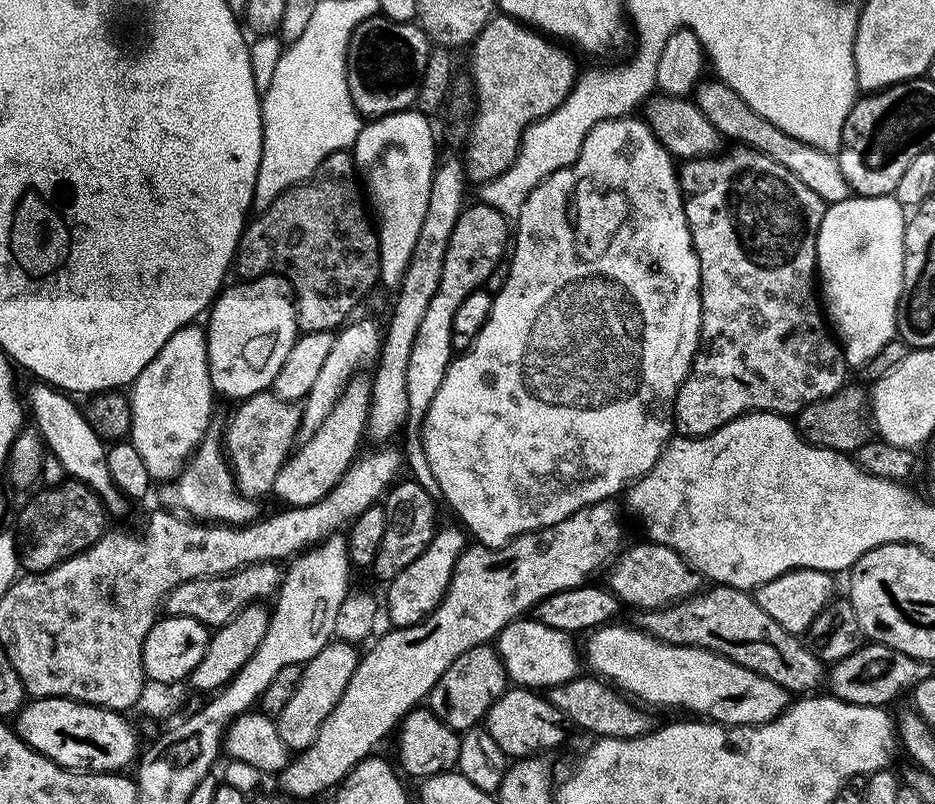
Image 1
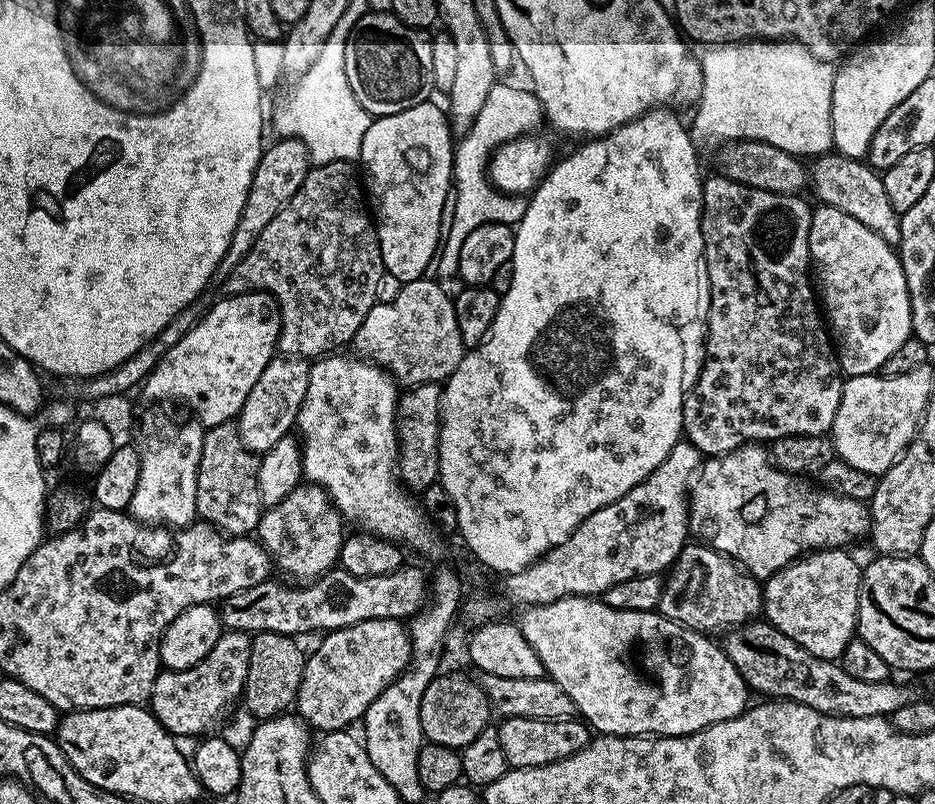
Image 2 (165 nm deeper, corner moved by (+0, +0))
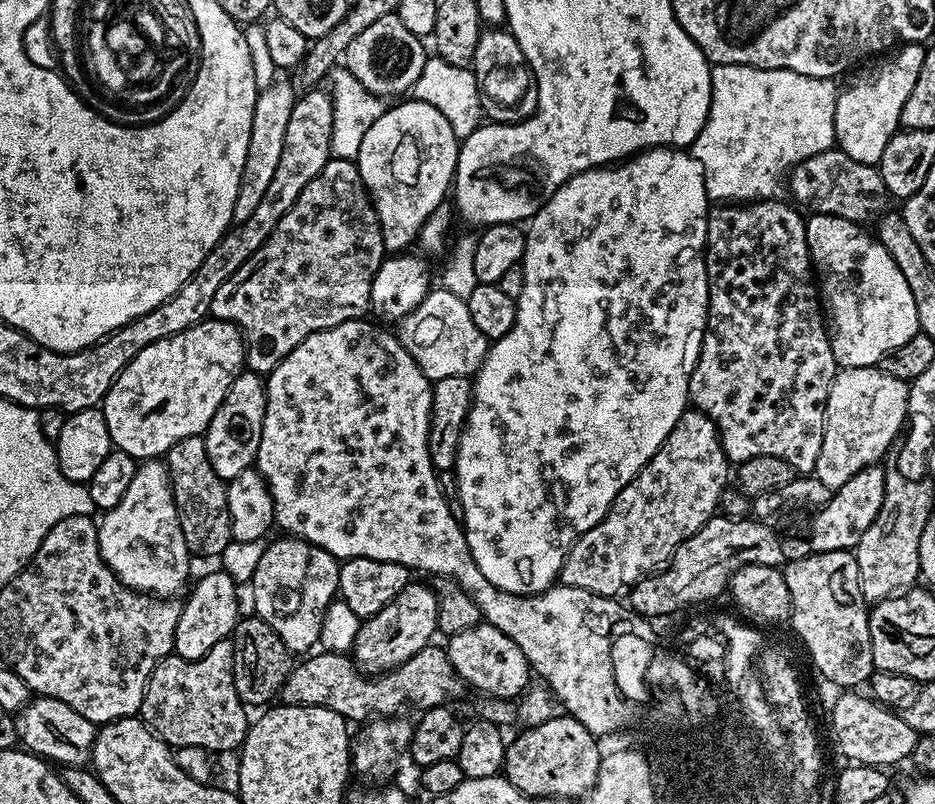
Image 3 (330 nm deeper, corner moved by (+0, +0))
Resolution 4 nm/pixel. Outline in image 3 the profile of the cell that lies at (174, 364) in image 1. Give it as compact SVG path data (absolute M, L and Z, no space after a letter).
M163 459L143 461L137 467L122 502L107 509L101 516L104 517L99 517L96 533L102 558L115 576L133 592L172 598L184 583L189 583L190 553L172 493L172 479Z

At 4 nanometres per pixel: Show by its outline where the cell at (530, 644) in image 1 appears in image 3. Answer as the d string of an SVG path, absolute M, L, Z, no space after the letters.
M481 622L470 630L462 630L450 637L446 651L454 670L469 689L477 688L485 697L497 696L503 700L519 697L529 687L530 669L526 654L502 630L493 624Z

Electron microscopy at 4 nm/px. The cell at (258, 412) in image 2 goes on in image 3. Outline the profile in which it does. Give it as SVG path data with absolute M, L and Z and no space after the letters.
M247 370L234 378L222 406L214 414L214 418L208 423L208 429L202 433L205 440L206 452L209 462L214 470L225 482L233 480L242 470L253 467L258 454L258 446L262 442L262 424L266 414L266 380L259 372L249 372Z

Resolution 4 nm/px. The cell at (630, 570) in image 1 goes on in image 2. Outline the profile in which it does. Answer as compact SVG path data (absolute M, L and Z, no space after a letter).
M699 542L684 545L663 582L658 609L660 615L696 632L720 634L729 628L737 628L757 619L764 607L761 581L744 571L735 560Z

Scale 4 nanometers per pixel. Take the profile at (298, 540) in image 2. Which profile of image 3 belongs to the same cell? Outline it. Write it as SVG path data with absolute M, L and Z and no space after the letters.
M287 534L281 537L265 547L262 562L258 562L252 575L250 589L252 604L256 607L253 609L255 615L275 630L291 652L308 654L321 643L324 619L333 600L337 599L341 561L308 540Z

